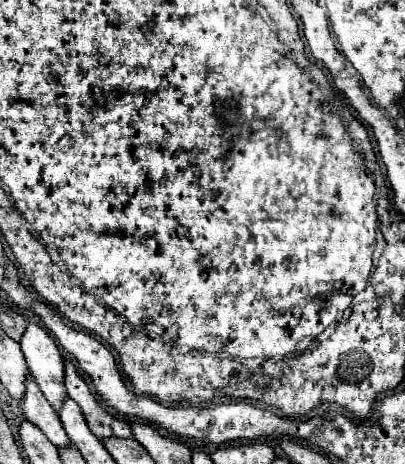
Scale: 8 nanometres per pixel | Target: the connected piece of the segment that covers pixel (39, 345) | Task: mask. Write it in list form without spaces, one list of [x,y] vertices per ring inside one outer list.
[[[29,321],[21,337],[21,349],[25,353],[29,371],[41,387],[43,395],[47,397],[51,407],[59,411],[63,399],[67,397],[67,389],[63,383],[65,359],[61,357],[61,351],[55,345],[53,337],[35,321]]]

